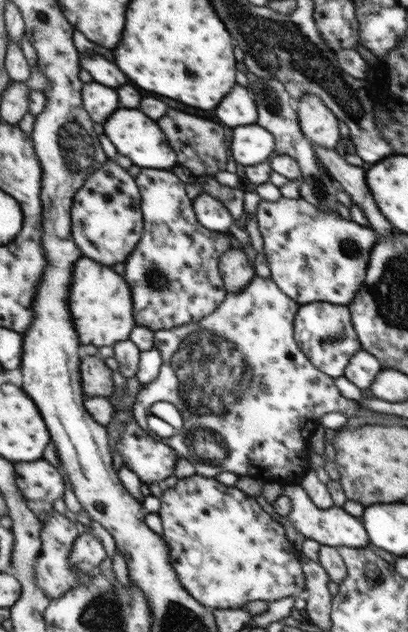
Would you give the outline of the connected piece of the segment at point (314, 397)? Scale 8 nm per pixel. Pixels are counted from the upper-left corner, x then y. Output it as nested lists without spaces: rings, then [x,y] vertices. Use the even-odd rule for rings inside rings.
[[[256,276],[243,290],[228,292],[215,313],[200,321],[156,331],[153,347],[160,350],[162,365],[156,379],[142,385],[136,396],[133,417],[140,428],[151,433],[147,423],[150,406],[158,401],[168,401],[182,414],[184,426],[165,441],[180,458],[192,463],[198,475],[216,478],[222,471],[230,471],[240,478],[250,477],[281,486],[302,481],[308,472],[310,439],[323,416],[342,412],[349,418],[370,419],[378,413],[342,397],[335,378],[322,373],[295,342],[295,315],[299,306],[272,278]],[[261,385],[266,385],[268,390],[260,388]]]

